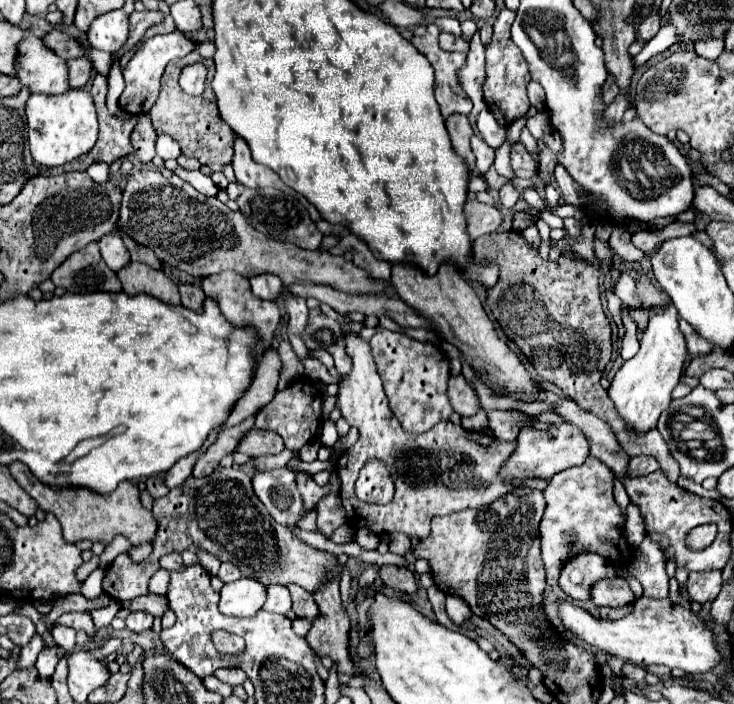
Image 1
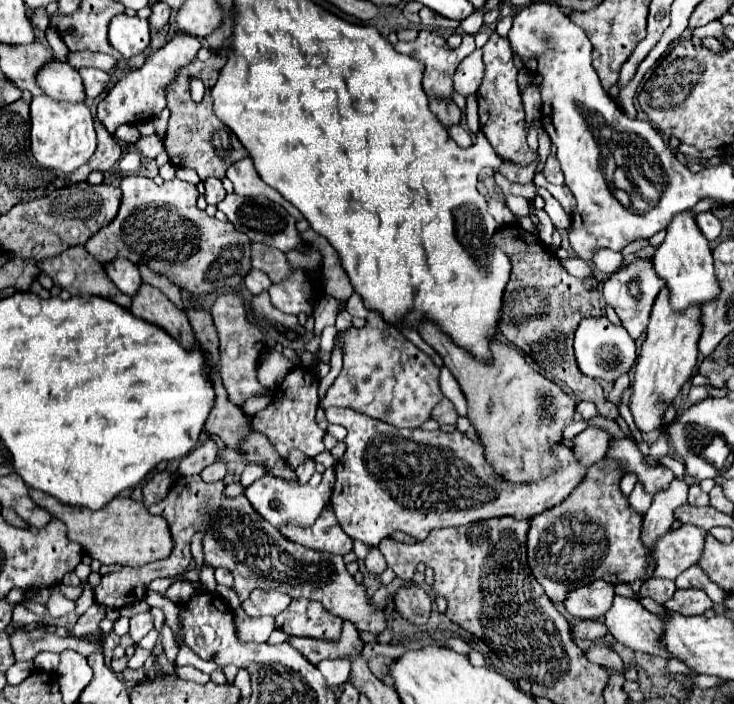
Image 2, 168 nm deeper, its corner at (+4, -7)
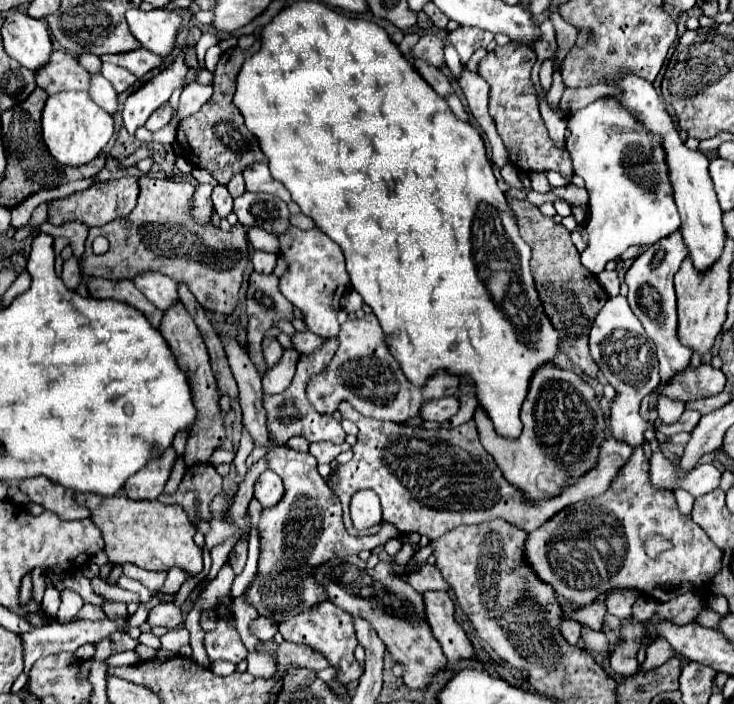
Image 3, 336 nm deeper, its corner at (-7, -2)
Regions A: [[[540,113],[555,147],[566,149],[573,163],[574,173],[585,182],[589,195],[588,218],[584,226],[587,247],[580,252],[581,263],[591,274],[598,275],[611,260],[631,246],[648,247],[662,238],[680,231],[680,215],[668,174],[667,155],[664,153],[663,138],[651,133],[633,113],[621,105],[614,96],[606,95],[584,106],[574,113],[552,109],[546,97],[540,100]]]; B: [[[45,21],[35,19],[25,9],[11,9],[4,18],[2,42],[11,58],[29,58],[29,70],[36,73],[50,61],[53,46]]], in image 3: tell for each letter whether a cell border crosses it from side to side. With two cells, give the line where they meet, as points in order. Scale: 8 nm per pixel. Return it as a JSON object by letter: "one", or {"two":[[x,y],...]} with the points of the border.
{"A":{"two":[[565,114],[565,131],[565,147]]},"B":"one"}

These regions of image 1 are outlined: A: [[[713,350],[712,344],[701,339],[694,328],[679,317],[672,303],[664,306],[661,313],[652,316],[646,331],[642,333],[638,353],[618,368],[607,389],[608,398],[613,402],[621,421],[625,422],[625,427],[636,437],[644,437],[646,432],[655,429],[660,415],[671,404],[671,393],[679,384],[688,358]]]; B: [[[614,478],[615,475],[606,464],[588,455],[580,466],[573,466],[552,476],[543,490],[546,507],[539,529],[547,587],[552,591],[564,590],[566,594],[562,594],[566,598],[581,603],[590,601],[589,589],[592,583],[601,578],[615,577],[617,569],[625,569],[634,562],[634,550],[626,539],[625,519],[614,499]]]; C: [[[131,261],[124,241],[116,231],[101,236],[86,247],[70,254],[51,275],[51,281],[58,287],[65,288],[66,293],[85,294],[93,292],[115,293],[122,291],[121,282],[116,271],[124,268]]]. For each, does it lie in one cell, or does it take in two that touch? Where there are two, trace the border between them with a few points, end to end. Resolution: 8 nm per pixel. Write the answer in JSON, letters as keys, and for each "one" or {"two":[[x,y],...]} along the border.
{"A":{"two":[[679,317],[679,331],[683,336],[689,357]]},"B":{"two":[[617,568],[598,553],[590,551],[578,552],[560,565],[558,589]]},"C":{"two":[[97,241],[96,244],[101,258],[115,272]]}}

